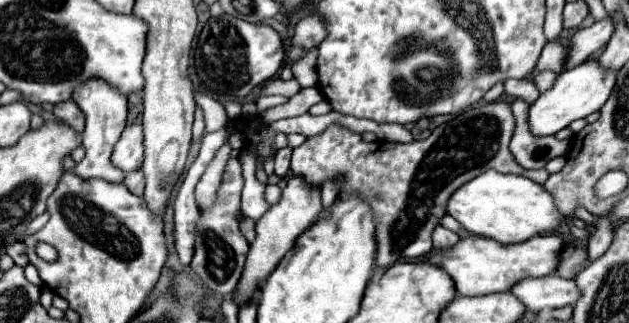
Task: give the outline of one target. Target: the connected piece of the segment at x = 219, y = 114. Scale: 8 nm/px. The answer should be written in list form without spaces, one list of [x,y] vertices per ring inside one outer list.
[[[206,92],[195,94],[196,103],[203,109],[206,132],[213,132],[225,128],[229,119],[221,103]]]

